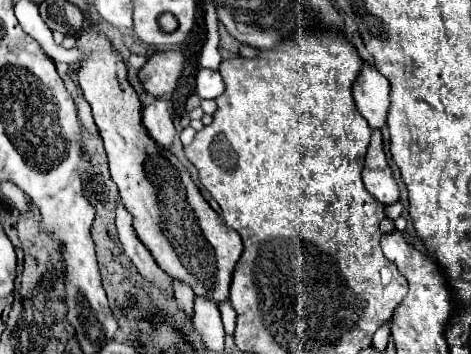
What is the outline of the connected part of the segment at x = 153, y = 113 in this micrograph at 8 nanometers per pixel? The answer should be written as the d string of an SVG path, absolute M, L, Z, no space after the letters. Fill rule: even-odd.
M154 99L148 107L144 107L142 111L142 119L144 119L144 127L148 129L148 133L152 135L152 139L164 147L170 147L176 131L174 131L174 123L172 123L172 107L168 101L164 99Z

